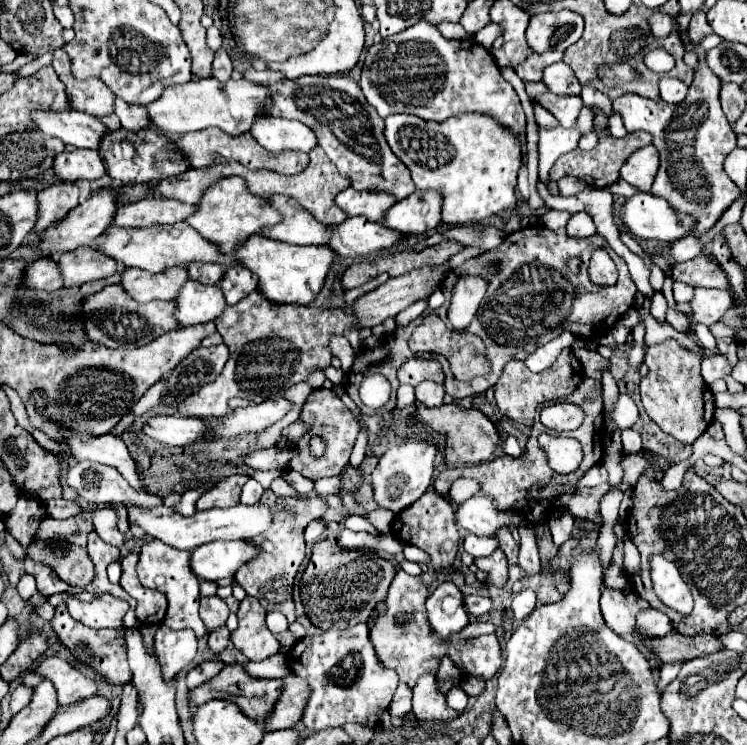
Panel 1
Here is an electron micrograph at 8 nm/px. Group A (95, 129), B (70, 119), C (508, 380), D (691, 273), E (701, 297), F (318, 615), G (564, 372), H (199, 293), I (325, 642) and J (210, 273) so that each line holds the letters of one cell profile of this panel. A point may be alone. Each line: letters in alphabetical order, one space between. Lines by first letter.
A B
C G
D
E
F
H
I
J

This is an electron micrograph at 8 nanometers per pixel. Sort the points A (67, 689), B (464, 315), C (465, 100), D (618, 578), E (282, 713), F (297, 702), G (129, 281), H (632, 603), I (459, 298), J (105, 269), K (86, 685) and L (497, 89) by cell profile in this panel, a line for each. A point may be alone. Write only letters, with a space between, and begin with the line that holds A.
A K
B I
C L
D
E F
G
H
J

